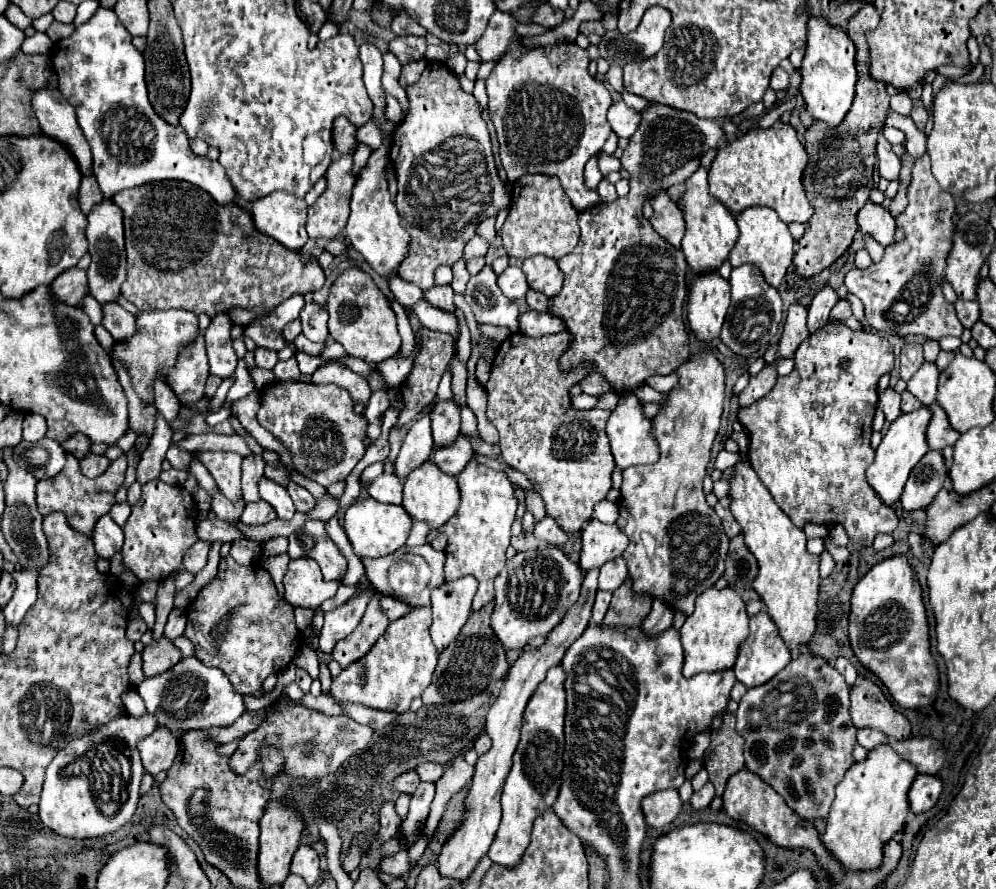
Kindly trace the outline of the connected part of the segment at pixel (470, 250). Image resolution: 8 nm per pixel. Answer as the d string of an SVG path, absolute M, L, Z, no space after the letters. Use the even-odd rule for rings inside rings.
M475 236L465 246L465 260L473 260L473 258L479 258L479 256L485 256L487 248L489 248L489 244L481 236Z

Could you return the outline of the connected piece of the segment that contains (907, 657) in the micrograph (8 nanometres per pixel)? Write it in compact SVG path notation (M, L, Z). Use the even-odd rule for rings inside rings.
M905 556L875 564L853 590L849 638L855 656L875 672L903 708L931 706L939 692L939 668L931 654L923 590Z

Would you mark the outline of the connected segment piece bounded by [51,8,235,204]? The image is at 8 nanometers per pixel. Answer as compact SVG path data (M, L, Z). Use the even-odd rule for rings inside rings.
M99 8L67 40L55 42L51 64L59 76L59 92L73 104L91 146L93 172L105 198L147 182L185 180L207 190L219 204L235 200L235 188L221 164L193 154L185 130L171 126L153 110L147 96L143 54L133 46L131 34L113 10Z

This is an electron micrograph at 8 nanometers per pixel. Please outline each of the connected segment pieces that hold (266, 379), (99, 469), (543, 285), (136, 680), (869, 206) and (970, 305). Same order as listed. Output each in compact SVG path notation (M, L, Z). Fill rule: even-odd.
M254 368L249 373L258 390L264 388L267 384L271 384L275 380L272 370Z
M87 454L83 460L81 460L81 472L87 476L87 478L97 478L101 476L107 468L109 468L111 460L107 460L105 456L97 456L97 454Z
M537 254L533 258L527 258L521 268L523 268L523 272L529 280L529 286L533 290L545 292L547 298L553 298L563 286L565 276L561 274L561 270L557 266L557 260L553 260L549 256Z
M139 652L133 654L131 658L131 664L129 664L129 676L131 676L131 682L137 686L145 680L145 674L143 674L143 658Z
M867 202L859 214L857 214L857 224L859 224L859 232L869 232L873 234L873 238L881 244L881 246L889 246L893 244L893 236L895 236L895 220L891 218L889 210L883 208L881 204L875 202Z
M957 298L955 310L957 310L957 316L965 328L971 328L979 320L979 304L975 300Z

